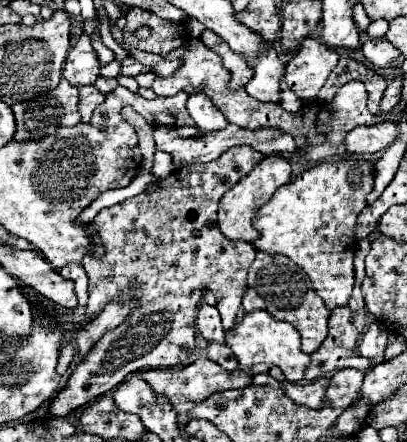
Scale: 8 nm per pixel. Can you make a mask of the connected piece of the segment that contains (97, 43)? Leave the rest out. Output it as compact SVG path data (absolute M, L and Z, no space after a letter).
M94 30L94 32L90 34L90 38L92 38L92 48L96 50L96 54L98 54L98 58L100 58L100 64L110 64L110 62L114 60L114 52L102 42L98 30Z

